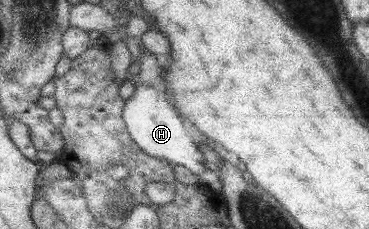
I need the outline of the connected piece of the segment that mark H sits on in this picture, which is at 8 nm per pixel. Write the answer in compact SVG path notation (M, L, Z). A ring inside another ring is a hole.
M142 83L134 85L132 95L123 102L121 117L129 137L144 154L152 158L167 160L171 165L178 164L187 168L198 177L199 182L204 186L217 193L220 192L221 180L217 176L217 172L203 165L196 137L187 123L174 110L164 91Z

